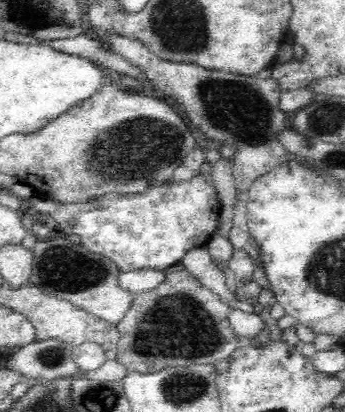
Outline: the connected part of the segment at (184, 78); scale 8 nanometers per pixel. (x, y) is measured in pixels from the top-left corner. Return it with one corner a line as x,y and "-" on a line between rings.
97,31
102,36
100,41
103,44
109,42
111,49
137,63
140,71
147,73
158,91
175,97
186,110
194,127
199,128
211,140
239,146
239,153
233,158
235,165
232,171
237,190
248,191
259,175
290,160
288,152
273,138
275,133
286,127
285,112
279,109
281,88
276,79
245,77
205,69
195,64
165,61
149,51
139,40

